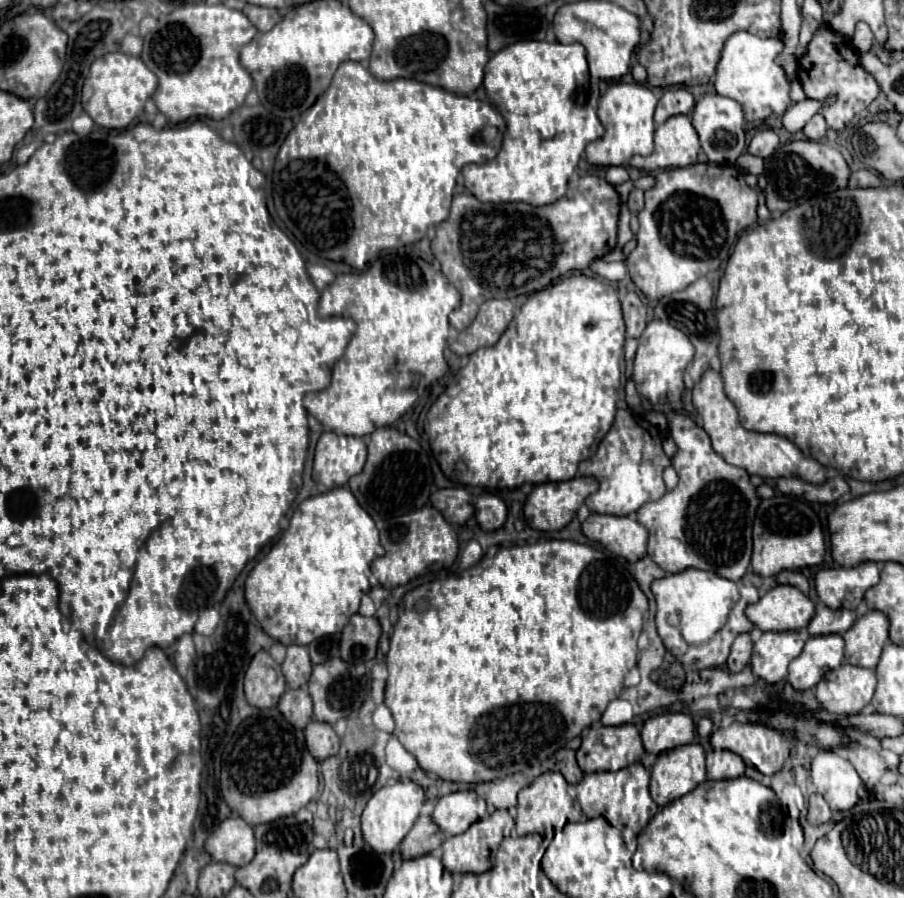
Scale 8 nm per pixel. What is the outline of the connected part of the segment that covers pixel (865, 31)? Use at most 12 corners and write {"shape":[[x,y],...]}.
{"shape":[[866,23],[856,25],[854,47],[860,53],[870,51],[874,43]]}

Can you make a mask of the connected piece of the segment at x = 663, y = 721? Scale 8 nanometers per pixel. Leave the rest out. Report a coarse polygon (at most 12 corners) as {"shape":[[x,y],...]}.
{"shape":[[686,713],[650,717],[640,729],[646,753],[688,745],[694,721]]}

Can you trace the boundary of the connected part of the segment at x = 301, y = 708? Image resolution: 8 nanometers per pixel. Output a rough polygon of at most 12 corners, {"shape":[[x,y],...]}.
{"shape":[[288,689],[278,709],[296,729],[312,721],[306,689]]}

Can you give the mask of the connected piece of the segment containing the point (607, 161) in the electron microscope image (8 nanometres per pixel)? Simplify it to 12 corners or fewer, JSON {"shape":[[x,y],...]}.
{"shape":[[616,83],[598,105],[606,133],[592,165],[626,165],[654,151],[656,95]]}

